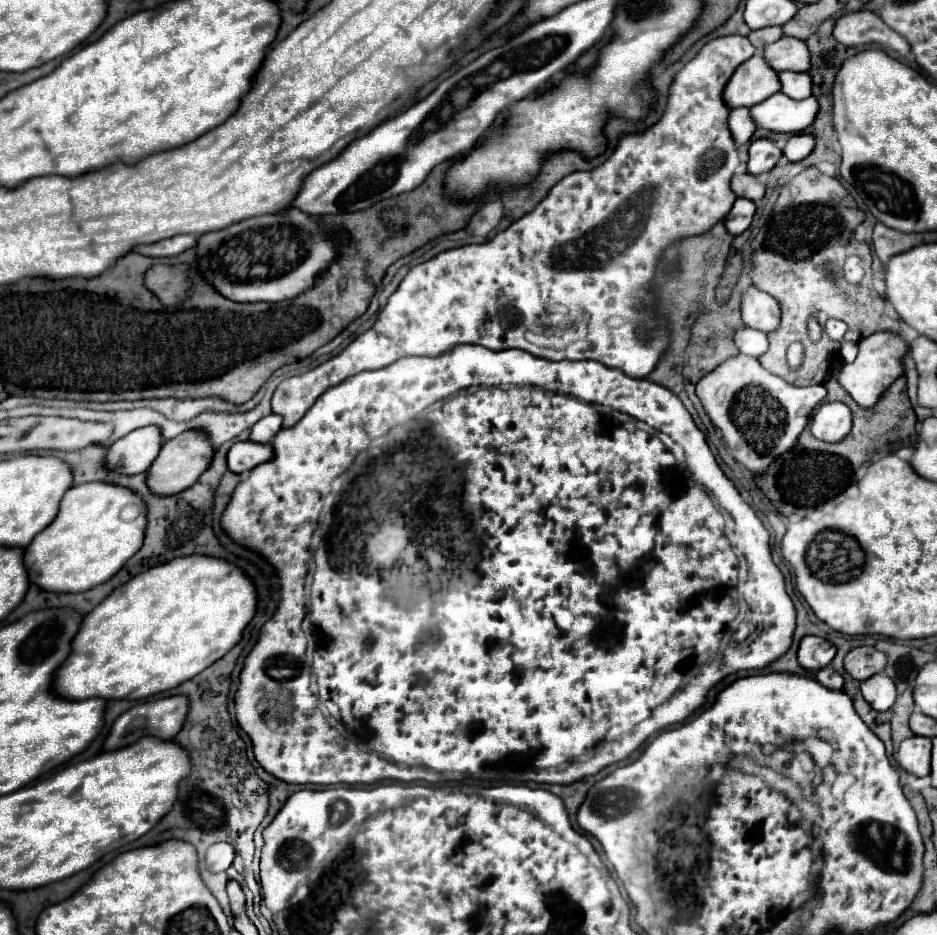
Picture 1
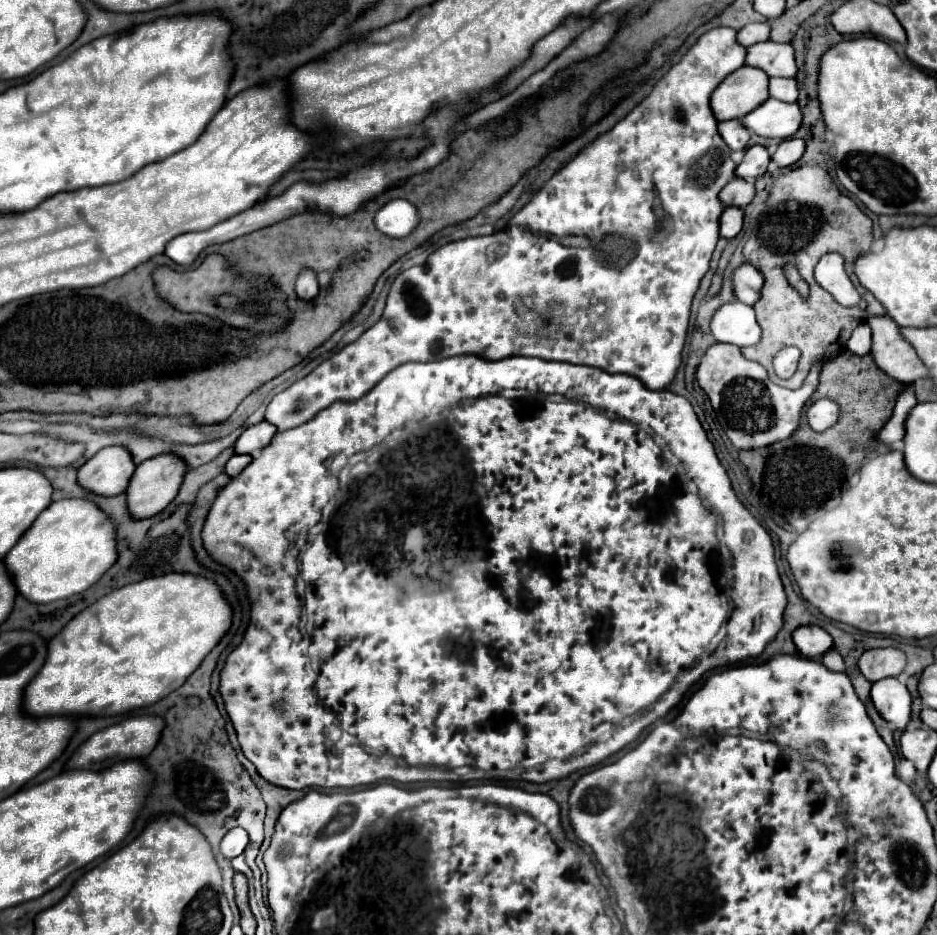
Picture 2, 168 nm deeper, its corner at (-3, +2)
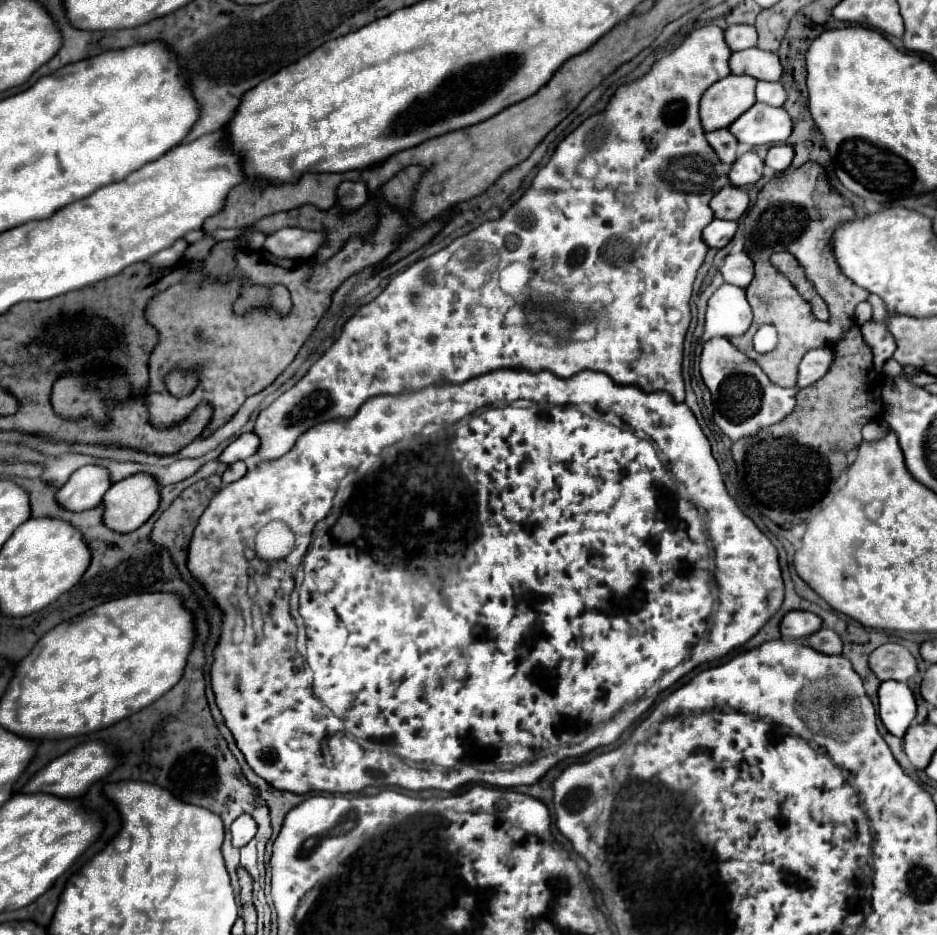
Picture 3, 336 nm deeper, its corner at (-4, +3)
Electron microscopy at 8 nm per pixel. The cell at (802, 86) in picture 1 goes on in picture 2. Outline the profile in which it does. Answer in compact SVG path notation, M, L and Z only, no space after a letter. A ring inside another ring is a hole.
M771 79L769 81L769 97L785 101L785 103L795 103L797 101L797 81L795 79Z

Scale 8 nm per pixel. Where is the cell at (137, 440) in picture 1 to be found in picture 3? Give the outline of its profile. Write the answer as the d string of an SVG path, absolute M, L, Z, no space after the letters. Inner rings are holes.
M86 464L78 468L70 476L70 480L60 488L58 502L72 512L90 510L102 502L110 486L112 480L108 468L98 464Z

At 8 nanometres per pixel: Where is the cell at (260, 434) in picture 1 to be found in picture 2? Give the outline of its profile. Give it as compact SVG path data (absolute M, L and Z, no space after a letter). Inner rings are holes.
M261 421L257 425L251 425L247 427L239 439L235 441L235 453L241 453L241 455L251 455L253 451L259 451L263 449L265 445L269 445L269 441L273 439L275 435L275 427L269 425L267 421Z

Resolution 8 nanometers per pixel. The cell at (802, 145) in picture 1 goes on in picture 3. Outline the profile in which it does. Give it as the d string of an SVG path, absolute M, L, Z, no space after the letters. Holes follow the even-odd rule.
M778 144L778 146L772 146L768 150L768 156L766 156L766 166L774 168L776 172L784 172L790 162L794 158L794 146L792 144Z

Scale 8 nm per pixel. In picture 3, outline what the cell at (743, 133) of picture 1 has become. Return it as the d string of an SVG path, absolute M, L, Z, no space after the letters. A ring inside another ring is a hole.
M720 128L720 130L708 132L706 140L710 142L712 148L716 148L716 152L718 152L722 162L732 164L738 158L738 140L734 138L734 134L730 134L728 128Z

